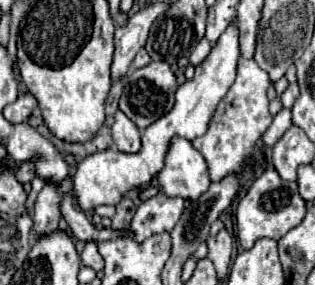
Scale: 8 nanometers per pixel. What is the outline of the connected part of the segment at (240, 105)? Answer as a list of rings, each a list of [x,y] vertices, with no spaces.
[[[240,58],[238,76],[236,76],[232,88],[228,90],[228,94],[218,104],[218,108],[208,124],[208,132],[204,136],[192,140],[194,148],[204,156],[204,160],[208,164],[208,174],[214,182],[222,180],[226,174],[230,174],[234,170],[240,170],[244,160],[252,154],[254,146],[260,142],[266,128],[272,124],[272,116],[268,110],[270,100],[266,96],[268,86],[270,86],[268,74],[254,60]]]

